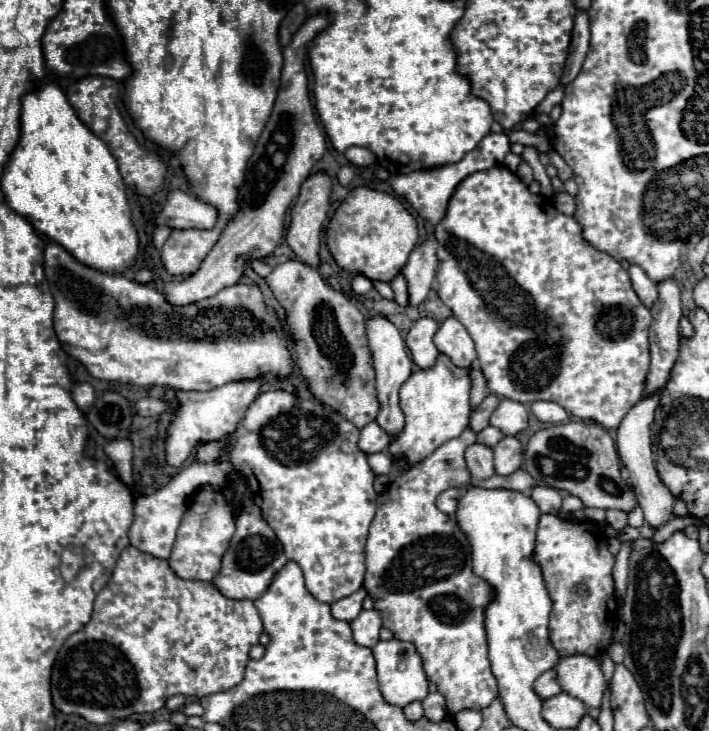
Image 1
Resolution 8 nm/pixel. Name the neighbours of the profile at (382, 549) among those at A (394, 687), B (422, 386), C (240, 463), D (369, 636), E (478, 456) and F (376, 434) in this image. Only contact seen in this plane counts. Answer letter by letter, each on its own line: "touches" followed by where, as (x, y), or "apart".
A: touches (419, 655)
B: touches (439, 446)
C: touches (366, 540)
D: touches (380, 615)
E: touches (465, 461)
F: apart

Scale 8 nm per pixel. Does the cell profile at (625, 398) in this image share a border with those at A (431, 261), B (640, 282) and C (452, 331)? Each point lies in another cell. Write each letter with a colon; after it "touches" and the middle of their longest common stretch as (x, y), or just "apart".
A: touches (437, 259)
B: touches (635, 291)
C: touches (469, 335)

